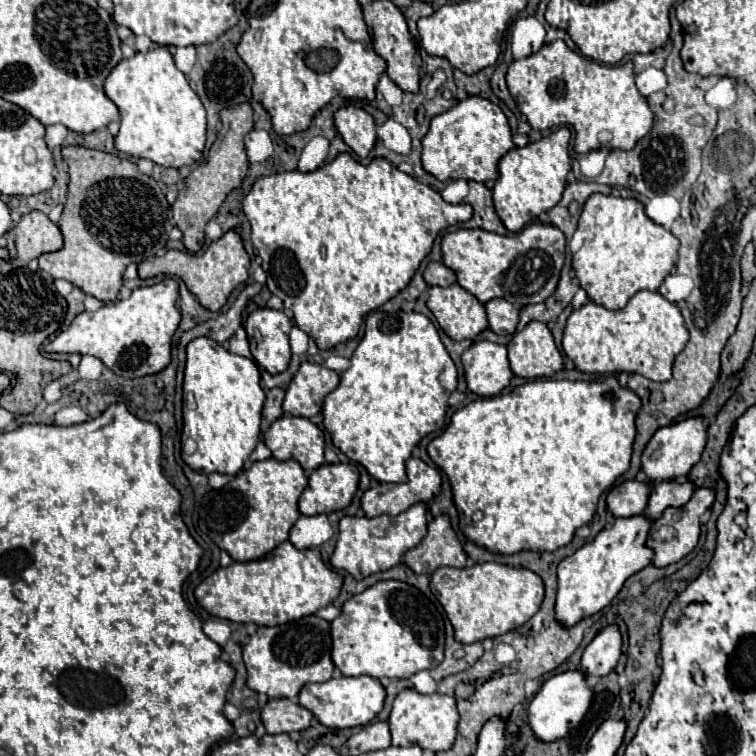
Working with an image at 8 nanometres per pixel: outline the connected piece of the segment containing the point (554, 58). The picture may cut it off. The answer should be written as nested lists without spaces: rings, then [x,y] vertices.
[[[554,41],[544,45],[538,53],[514,61],[508,67],[506,81],[508,89],[512,91],[512,99],[516,101],[520,113],[526,115],[528,123],[536,131],[546,131],[550,127],[572,127],[576,131],[576,153],[588,153],[601,147],[609,149],[622,149],[632,151],[634,145],[650,133],[652,129],[652,111],[646,103],[646,97],[642,97],[634,85],[634,71],[632,61],[626,61],[622,65],[600,65],[572,49],[564,41]]]

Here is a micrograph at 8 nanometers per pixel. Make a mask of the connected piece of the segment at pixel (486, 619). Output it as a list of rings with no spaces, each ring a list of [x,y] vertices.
[[[480,563],[464,569],[440,567],[430,577],[430,589],[448,615],[458,643],[476,643],[524,625],[544,599],[544,583],[534,571],[500,563]]]

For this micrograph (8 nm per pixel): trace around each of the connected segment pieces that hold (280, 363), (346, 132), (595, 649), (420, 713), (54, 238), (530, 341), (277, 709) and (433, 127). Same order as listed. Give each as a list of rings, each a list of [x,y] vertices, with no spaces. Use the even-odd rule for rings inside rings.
[[[256,309],[244,321],[244,329],[248,339],[254,343],[252,355],[256,363],[272,375],[282,373],[290,361],[288,333],[292,329],[292,323],[284,311]]]
[[[340,107],[334,113],[336,131],[342,135],[344,143],[358,155],[366,157],[376,141],[376,125],[370,113],[358,107]]]
[[[608,625],[604,627],[584,649],[582,655],[582,671],[588,675],[608,675],[622,653],[622,635],[618,625]]]
[[[404,689],[394,699],[388,725],[392,733],[392,745],[418,745],[434,753],[446,751],[452,747],[456,739],[456,725],[458,725],[456,701],[454,697],[440,695],[440,693],[420,695],[414,689]]]
[[[30,211],[8,231],[8,251],[10,251],[10,269],[26,267],[32,259],[42,253],[58,251],[62,247],[62,233],[56,223],[52,223],[44,213]]]
[[[530,321],[512,337],[508,343],[508,361],[512,373],[524,379],[554,377],[564,365],[550,329],[540,321]]]
[[[270,699],[262,709],[262,723],[270,735],[308,729],[310,721],[312,713],[290,699]]]
[[[468,97],[432,119],[422,139],[422,167],[440,181],[450,177],[488,183],[498,177],[498,161],[512,147],[508,119],[502,109],[488,99]]]

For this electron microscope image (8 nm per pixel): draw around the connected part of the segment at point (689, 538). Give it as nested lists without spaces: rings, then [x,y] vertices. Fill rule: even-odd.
[[[698,487],[686,505],[682,505],[682,507],[668,507],[662,513],[662,517],[658,517],[652,523],[650,533],[648,533],[648,547],[654,549],[654,559],[652,559],[654,565],[666,567],[670,563],[676,563],[676,561],[686,557],[696,547],[698,537],[700,537],[700,517],[712,505],[712,501],[714,501],[714,489]],[[664,529],[670,529],[670,531],[664,531]]]

